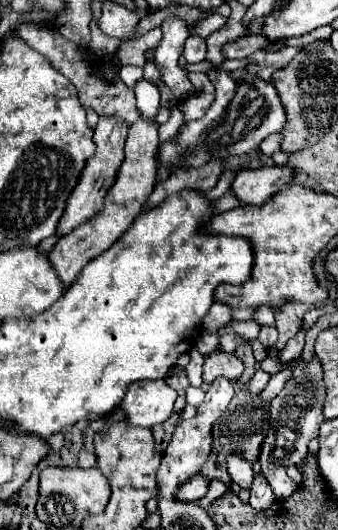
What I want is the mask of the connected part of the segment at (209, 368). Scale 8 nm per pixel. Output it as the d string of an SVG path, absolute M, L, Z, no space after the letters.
M220 347L214 349L206 361L204 361L204 383L214 381L216 377L228 377L228 379L238 379L240 373L244 371L242 361L236 357L236 353L226 353Z

